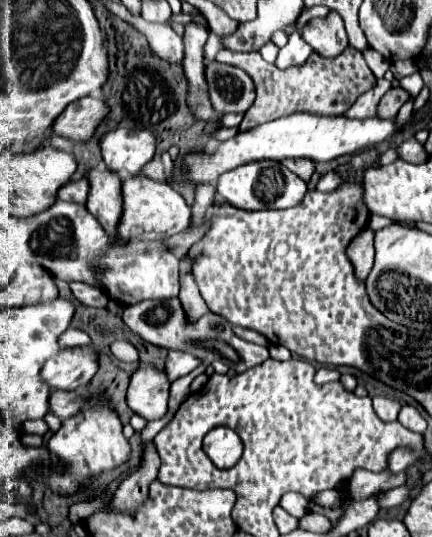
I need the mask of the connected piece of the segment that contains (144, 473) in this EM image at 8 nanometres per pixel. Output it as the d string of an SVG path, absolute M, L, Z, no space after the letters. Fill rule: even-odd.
M148 441L144 445L144 453L142 453L142 461L140 467L128 475L116 489L114 501L112 505L120 511L132 511L136 509L140 503L144 503L144 499L148 497L148 485L150 481L156 479L158 475L158 467L160 467L160 457L156 453L156 447L152 441Z

